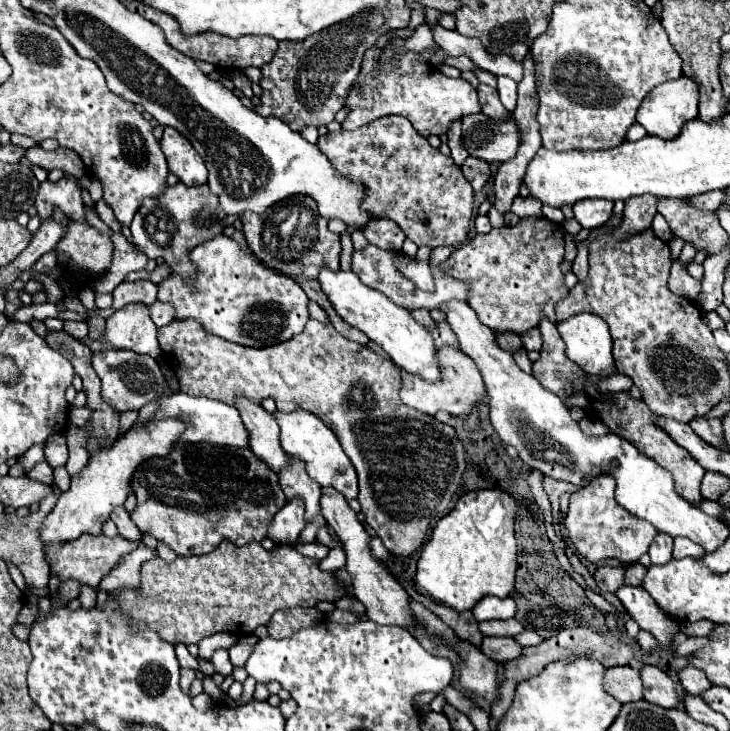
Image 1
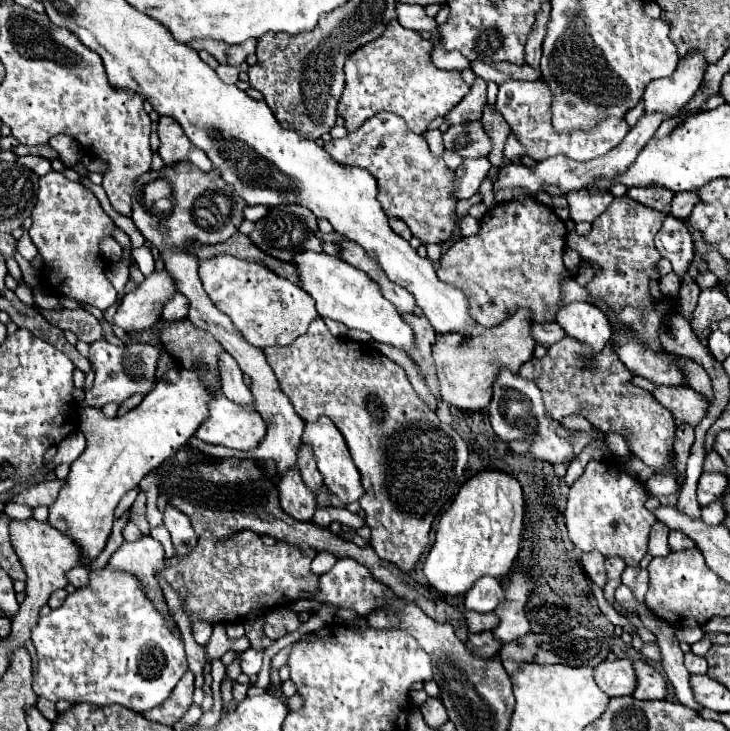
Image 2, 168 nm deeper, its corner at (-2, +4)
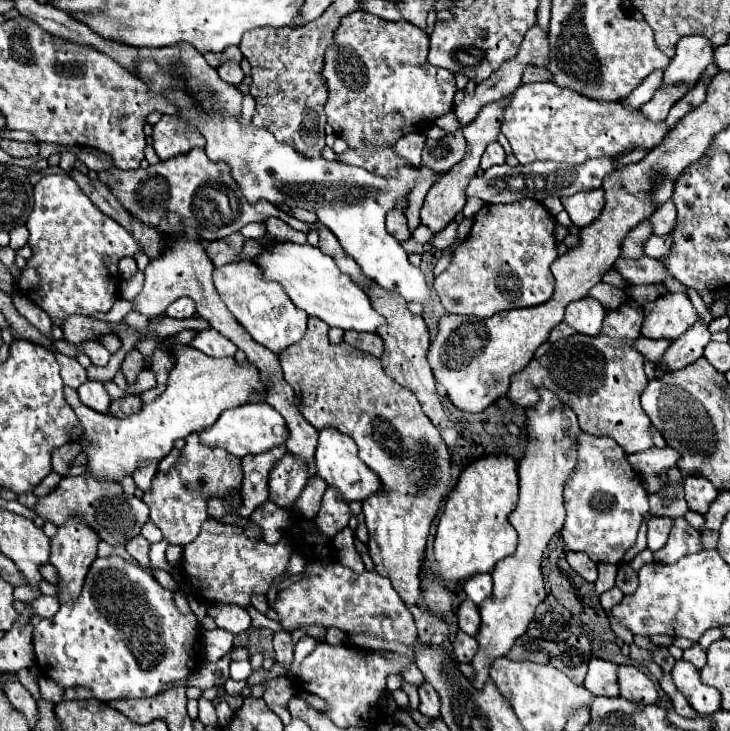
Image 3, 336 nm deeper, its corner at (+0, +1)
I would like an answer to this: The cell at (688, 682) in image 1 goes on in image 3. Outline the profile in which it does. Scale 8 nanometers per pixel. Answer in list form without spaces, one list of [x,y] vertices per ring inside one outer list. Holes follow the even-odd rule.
[[[694,643],[690,649],[684,651],[684,659],[690,661],[696,669],[702,669],[706,665],[706,651],[698,643]]]

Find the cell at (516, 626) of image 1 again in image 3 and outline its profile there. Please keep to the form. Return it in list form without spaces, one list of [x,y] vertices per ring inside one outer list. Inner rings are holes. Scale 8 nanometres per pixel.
[[[468,599],[458,605],[458,627],[460,627],[460,631],[464,631],[468,635],[476,635],[476,631],[480,627],[478,607],[472,605],[472,601],[468,601]]]

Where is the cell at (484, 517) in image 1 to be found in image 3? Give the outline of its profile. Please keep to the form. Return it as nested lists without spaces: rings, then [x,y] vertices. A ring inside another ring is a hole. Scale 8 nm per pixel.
[[[486,455],[472,461],[450,491],[444,513],[438,521],[434,557],[438,575],[448,583],[458,583],[476,573],[490,573],[494,565],[516,551],[518,535],[508,523],[508,515],[518,503],[518,475],[512,455]]]

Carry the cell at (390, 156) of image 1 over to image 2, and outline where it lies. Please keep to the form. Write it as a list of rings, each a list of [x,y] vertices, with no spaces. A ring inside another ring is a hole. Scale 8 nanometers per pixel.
[[[378,112],[346,138],[326,142],[324,150],[340,164],[368,170],[378,182],[378,202],[386,216],[404,220],[412,234],[424,244],[438,244],[452,238],[458,222],[454,170],[444,164],[442,156],[430,152],[424,136],[414,134],[404,118],[398,118],[394,112]]]

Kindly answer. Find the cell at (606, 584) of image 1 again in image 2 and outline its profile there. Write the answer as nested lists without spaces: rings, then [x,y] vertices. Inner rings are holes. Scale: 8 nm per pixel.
[[[586,552],[586,554],[582,554],[580,564],[582,564],[586,576],[594,584],[598,584],[600,588],[606,586],[606,570],[604,570],[604,556],[602,554],[598,554],[598,552]]]

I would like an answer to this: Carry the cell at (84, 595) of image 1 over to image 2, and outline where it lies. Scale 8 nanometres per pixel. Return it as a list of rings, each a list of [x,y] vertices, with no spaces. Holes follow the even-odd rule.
[[[72,568],[70,572],[68,572],[68,580],[70,580],[70,584],[72,586],[76,586],[76,588],[84,588],[84,586],[88,586],[88,568]]]

